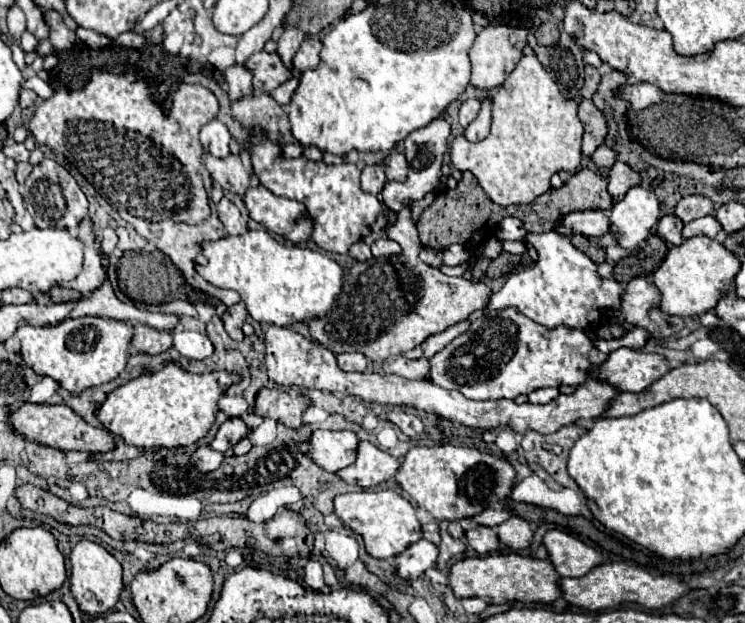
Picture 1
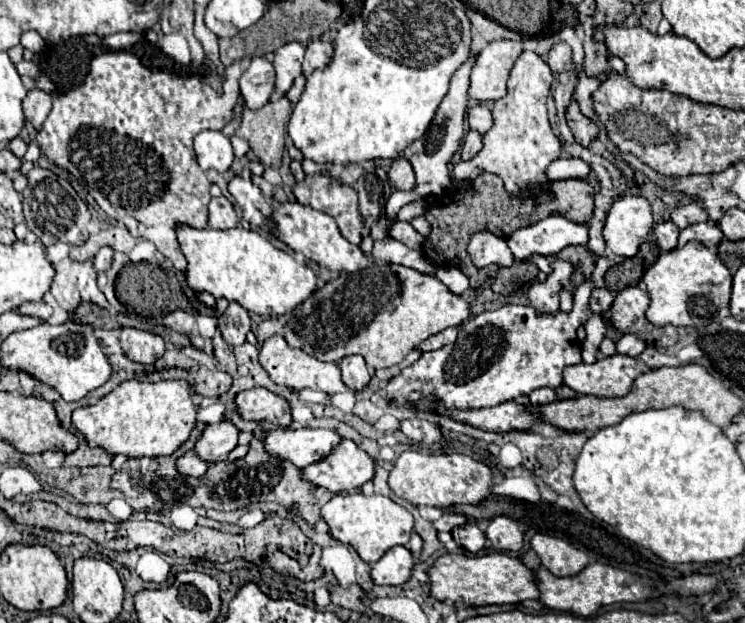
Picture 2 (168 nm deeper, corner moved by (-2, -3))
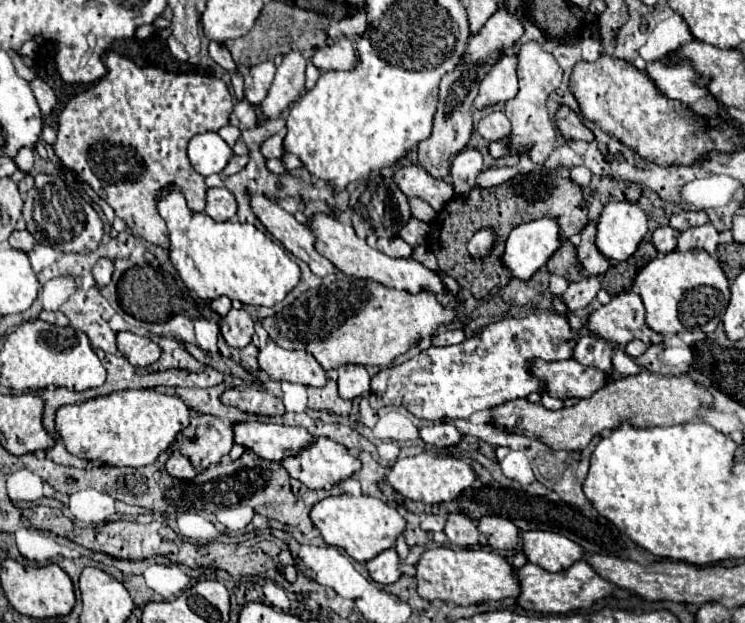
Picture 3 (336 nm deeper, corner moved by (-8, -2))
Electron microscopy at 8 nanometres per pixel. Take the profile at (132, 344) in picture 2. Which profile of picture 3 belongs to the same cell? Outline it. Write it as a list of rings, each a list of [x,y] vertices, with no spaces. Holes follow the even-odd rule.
[[[124,331],[124,333],[118,333],[116,339],[118,339],[118,349],[134,367],[152,365],[162,355],[162,349],[154,341],[150,341],[148,337]]]

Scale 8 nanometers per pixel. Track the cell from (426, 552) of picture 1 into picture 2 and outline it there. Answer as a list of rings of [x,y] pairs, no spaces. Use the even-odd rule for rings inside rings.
[[[394,546],[376,564],[372,564],[372,570],[370,570],[372,582],[400,586],[410,578],[414,564],[416,560],[412,552],[408,552],[404,546]]]

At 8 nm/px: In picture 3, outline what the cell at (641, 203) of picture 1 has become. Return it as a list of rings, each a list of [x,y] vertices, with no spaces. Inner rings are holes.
[[[628,201],[604,205],[598,221],[598,249],[616,261],[626,261],[636,253],[640,241],[648,233],[648,215]]]

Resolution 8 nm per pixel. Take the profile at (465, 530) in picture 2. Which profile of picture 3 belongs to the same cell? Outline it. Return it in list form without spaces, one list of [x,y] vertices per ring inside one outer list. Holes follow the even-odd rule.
[[[462,513],[448,515],[444,533],[448,535],[450,543],[458,545],[458,547],[474,547],[474,545],[480,543],[478,525],[470,517],[466,517]]]

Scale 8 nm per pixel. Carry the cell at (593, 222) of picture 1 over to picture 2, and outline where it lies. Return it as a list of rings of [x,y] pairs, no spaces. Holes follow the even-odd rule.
[[[548,216],[532,226],[514,230],[508,238],[514,262],[526,262],[532,256],[552,256],[572,244],[586,244],[586,224],[574,224],[564,216]]]

